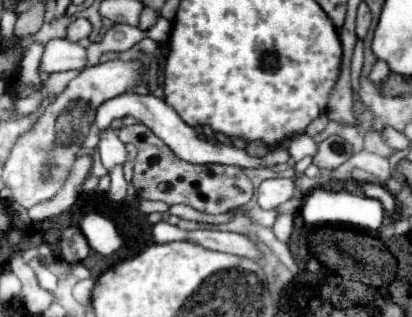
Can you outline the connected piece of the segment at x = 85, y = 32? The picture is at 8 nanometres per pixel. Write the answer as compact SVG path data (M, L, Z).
M77 19L77 21L73 21L71 25L69 25L69 29L67 29L67 39L69 41L79 41L79 39L83 39L83 37L89 37L91 35L91 23L87 21L87 19Z

